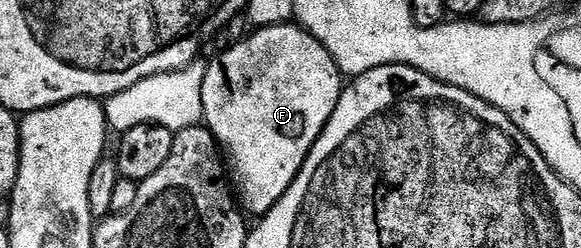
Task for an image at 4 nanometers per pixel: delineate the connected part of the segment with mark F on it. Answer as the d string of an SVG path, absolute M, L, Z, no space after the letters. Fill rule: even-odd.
M296 23L267 25L251 32L218 60L208 61L203 78L203 124L213 133L227 161L240 207L250 217L260 218L287 194L313 144L332 118L343 89L343 73L323 45Z

